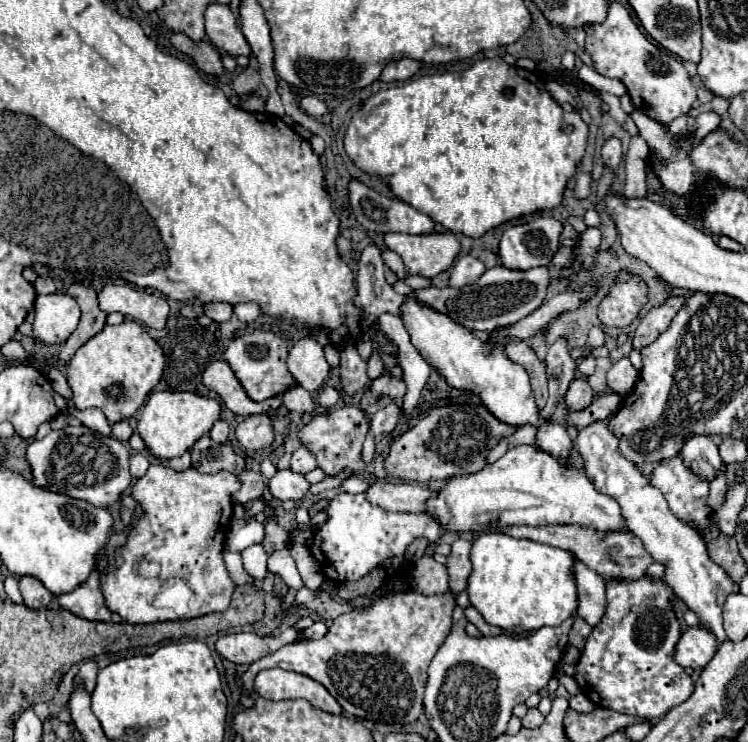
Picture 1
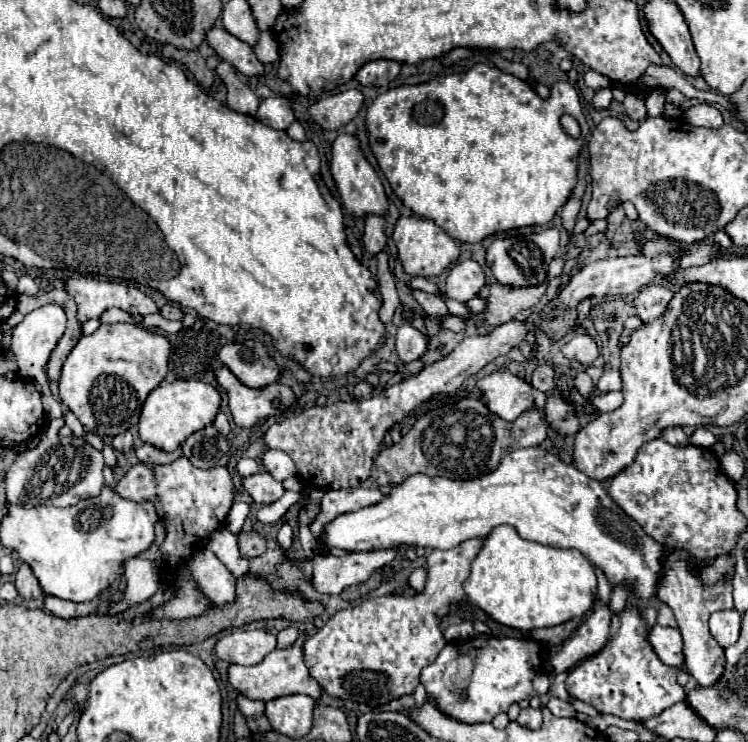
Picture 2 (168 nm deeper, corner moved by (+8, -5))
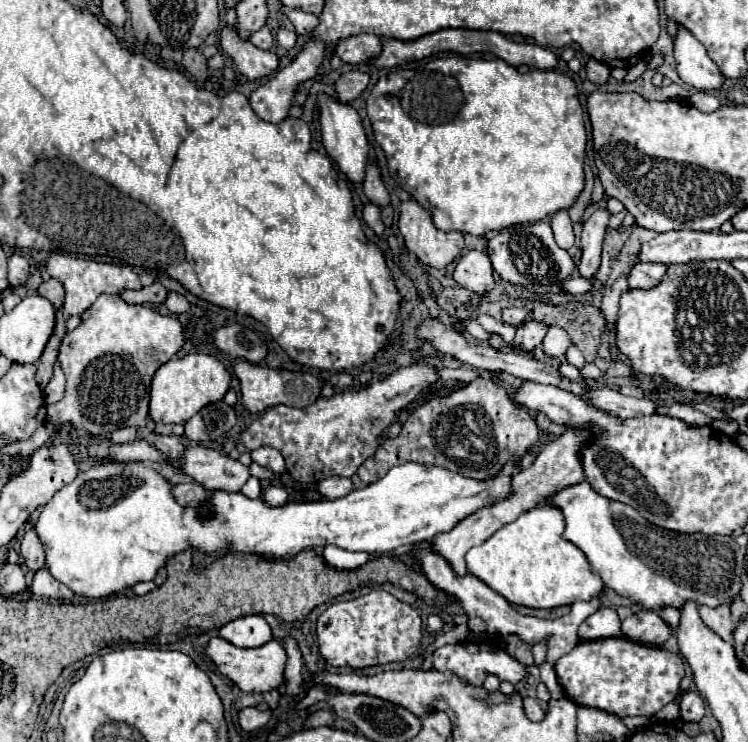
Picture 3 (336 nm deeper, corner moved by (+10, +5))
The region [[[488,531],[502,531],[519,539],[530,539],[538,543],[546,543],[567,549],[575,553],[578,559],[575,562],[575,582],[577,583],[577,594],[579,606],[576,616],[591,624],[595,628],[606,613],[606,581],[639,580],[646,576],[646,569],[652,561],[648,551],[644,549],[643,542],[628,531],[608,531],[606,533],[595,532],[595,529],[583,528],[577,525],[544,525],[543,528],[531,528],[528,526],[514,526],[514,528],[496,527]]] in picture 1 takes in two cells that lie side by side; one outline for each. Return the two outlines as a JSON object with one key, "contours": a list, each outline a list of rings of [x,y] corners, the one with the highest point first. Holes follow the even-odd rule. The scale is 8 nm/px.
{"contours":[[[[544,525],[543,528],[531,528],[528,526],[496,527],[490,528],[488,531],[502,531],[511,535],[511,537],[530,539],[530,541],[546,543],[547,545],[554,545],[555,547],[561,547],[561,549],[573,551],[578,561],[587,565],[592,571],[596,571],[605,581],[639,580],[641,577],[646,576],[647,567],[654,563],[652,557],[648,556],[648,551],[644,549],[643,542],[628,531],[601,533],[595,532],[595,529],[583,528],[577,525]]],[[[578,560],[575,562],[574,572],[579,600],[576,616],[595,628],[606,613],[606,581]]]]}

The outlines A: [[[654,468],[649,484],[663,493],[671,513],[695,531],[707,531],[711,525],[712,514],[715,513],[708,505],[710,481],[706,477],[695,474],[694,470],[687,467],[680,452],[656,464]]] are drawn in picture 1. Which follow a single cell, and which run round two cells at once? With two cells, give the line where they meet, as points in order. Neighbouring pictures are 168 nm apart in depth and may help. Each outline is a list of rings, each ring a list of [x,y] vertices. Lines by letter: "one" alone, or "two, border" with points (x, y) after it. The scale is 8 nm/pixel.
A: one

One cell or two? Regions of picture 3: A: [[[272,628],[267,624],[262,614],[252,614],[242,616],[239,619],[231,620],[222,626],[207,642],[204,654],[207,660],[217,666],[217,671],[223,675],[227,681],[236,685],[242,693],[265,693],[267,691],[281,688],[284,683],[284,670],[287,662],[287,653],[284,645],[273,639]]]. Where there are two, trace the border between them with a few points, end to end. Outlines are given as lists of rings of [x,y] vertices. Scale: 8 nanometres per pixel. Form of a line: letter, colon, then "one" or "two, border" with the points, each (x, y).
A: two, border (215, 633), (239, 647), (256, 647), (272, 639)

